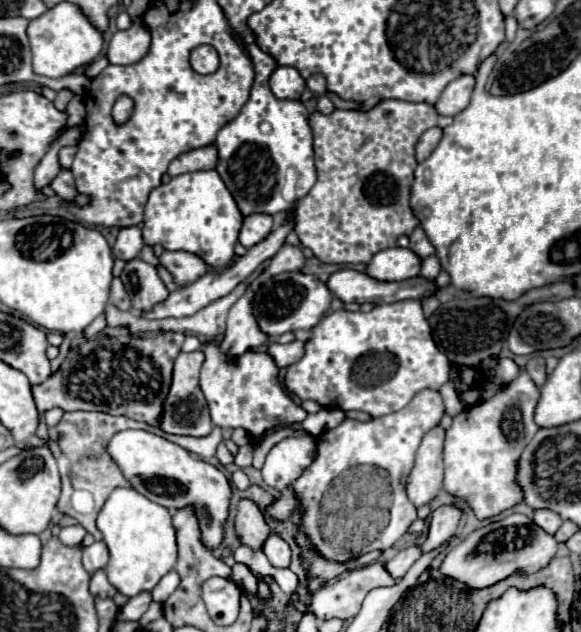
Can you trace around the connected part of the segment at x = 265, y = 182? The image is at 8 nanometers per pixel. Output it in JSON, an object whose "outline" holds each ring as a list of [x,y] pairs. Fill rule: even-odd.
{"outline":[[[249,44],[245,48],[247,48],[247,52],[251,56],[251,62],[255,66],[255,82],[253,82],[253,88],[251,88],[251,98],[241,108],[239,116],[233,118],[229,124],[225,124],[217,134],[217,140],[215,140],[215,146],[219,150],[217,172],[223,178],[229,192],[233,194],[233,198],[235,198],[243,216],[249,216],[249,214],[271,214],[273,216],[277,212],[287,212],[294,204],[287,202],[282,196],[289,168],[293,168],[298,174],[296,199],[293,200],[295,202],[299,198],[303,198],[317,180],[315,164],[313,164],[313,132],[311,132],[311,126],[309,126],[309,112],[305,110],[305,106],[301,102],[279,100],[271,94],[268,80],[277,67],[276,61],[269,54],[265,54],[257,44]]]}

